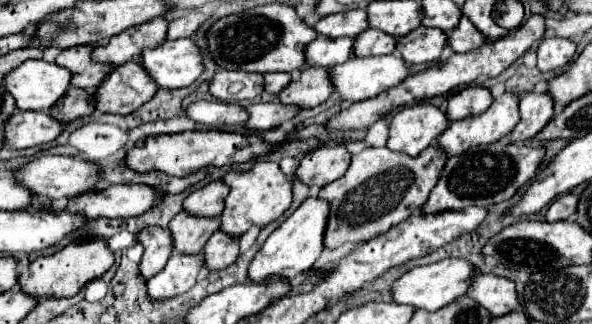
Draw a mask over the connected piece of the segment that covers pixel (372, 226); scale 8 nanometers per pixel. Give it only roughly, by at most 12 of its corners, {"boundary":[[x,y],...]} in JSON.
{"boundary":[[446,152],[352,156],[318,192],[326,248],[366,242],[426,202]]}

